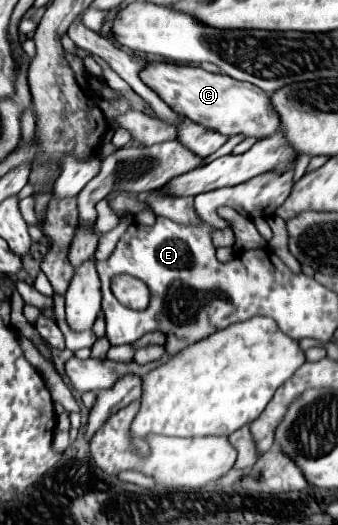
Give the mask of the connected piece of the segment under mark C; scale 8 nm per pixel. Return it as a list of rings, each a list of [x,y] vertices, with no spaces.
[[[149,63],[141,71],[141,79],[177,113],[183,115],[207,129],[219,131],[221,135],[233,137],[255,137],[263,139],[279,131],[281,119],[269,103],[269,95],[259,87],[253,87],[245,81],[235,81],[229,75],[207,73],[201,67],[177,65],[177,63]]]

